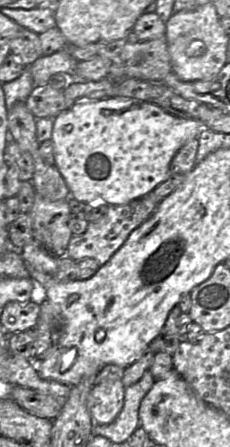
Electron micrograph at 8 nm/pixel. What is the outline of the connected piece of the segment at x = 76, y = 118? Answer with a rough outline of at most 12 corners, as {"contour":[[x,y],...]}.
{"contour":[[128,97],[54,117],[70,197],[121,205],[202,130]]}

